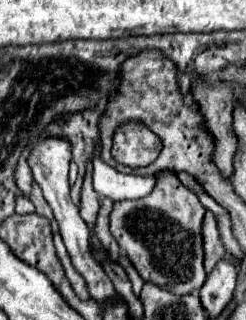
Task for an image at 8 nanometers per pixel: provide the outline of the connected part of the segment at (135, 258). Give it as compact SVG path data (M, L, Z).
M162 171L156 175L156 185L146 197L114 203L112 213L110 213L110 233L118 241L120 249L126 251L126 257L132 261L132 265L138 269L138 273L142 275L144 281L164 285L164 289L178 293L178 295L198 293L206 281L206 271L202 265L202 261L204 261L204 249L202 249L204 213L206 213L206 209L202 207L198 195L192 189L188 189L186 185L182 185L180 179L176 177L176 173Z

